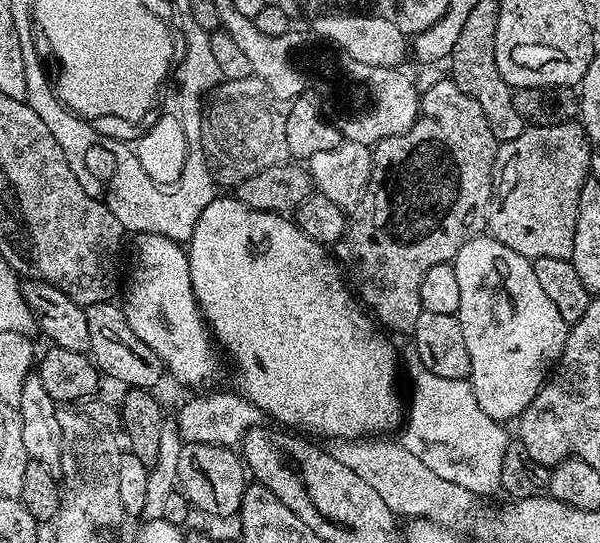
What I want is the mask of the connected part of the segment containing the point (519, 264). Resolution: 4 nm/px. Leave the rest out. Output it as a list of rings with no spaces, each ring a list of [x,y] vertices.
[[[489,236],[468,240],[454,257],[452,265],[456,281],[460,284],[460,308],[456,317],[468,348],[468,381],[474,388],[476,404],[480,404],[480,408],[484,408],[492,420],[503,424],[513,423],[532,402],[536,392],[540,392],[550,371],[558,365],[558,357],[566,343],[568,323],[536,281],[533,261],[520,256],[520,252],[512,252],[512,248],[500,244],[500,240]]]

